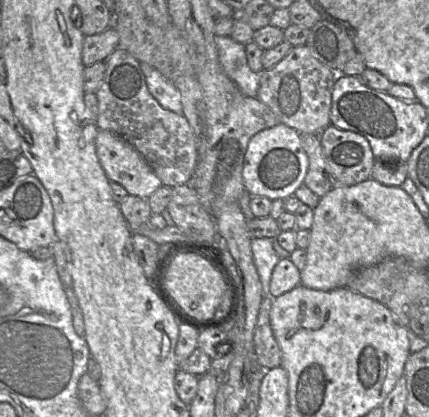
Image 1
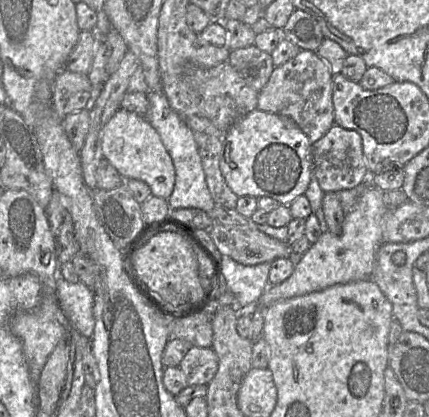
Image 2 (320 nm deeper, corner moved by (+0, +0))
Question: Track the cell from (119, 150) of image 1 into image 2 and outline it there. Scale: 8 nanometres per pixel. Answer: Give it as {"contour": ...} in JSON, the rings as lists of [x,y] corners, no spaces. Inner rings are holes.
{"contour":[[[120,108],[105,124],[101,131],[103,158],[119,172],[124,179],[137,179],[145,182],[152,195],[167,200],[175,184],[175,169],[159,134],[145,117]]]}

